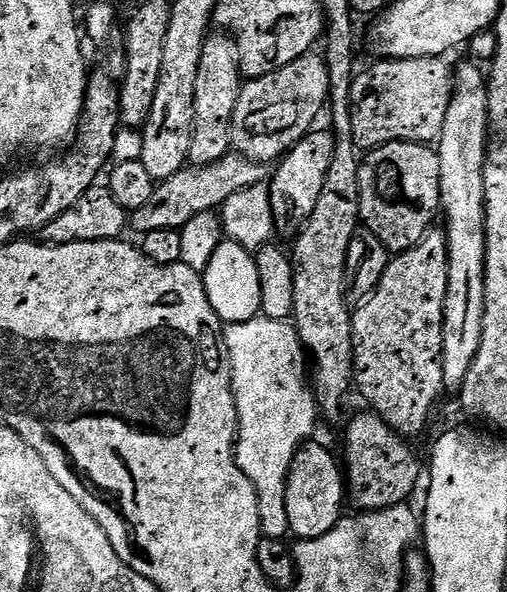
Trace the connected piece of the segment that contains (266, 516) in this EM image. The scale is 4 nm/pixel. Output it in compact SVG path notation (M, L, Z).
M260 314L251 321L226 323L223 330L229 350L233 396L237 406L237 464L251 485L255 485L255 493L259 497L262 536L267 539L285 539L290 534L287 521L287 477L291 461L300 447L314 438L313 430L319 420L315 391L307 378L307 355L297 336L296 326L286 320L273 320Z

